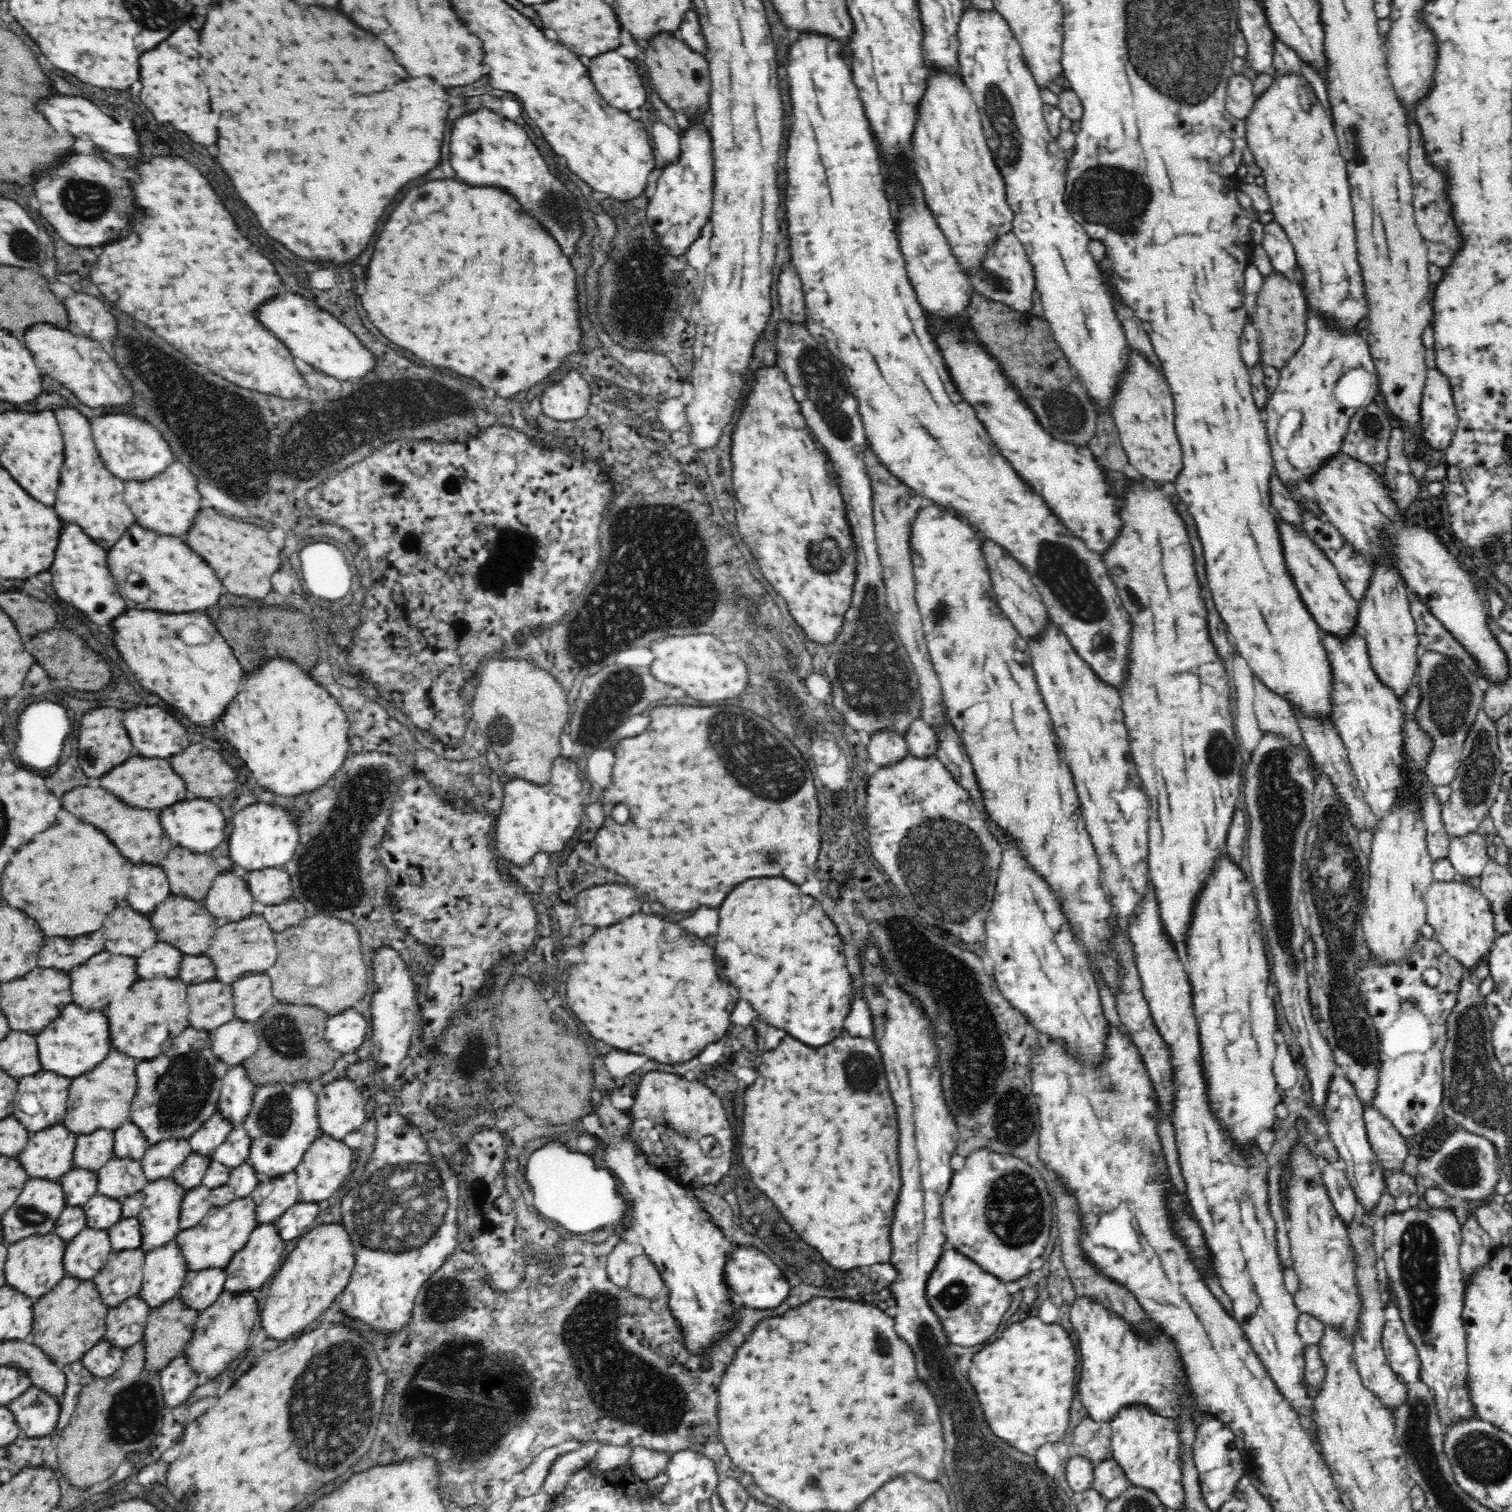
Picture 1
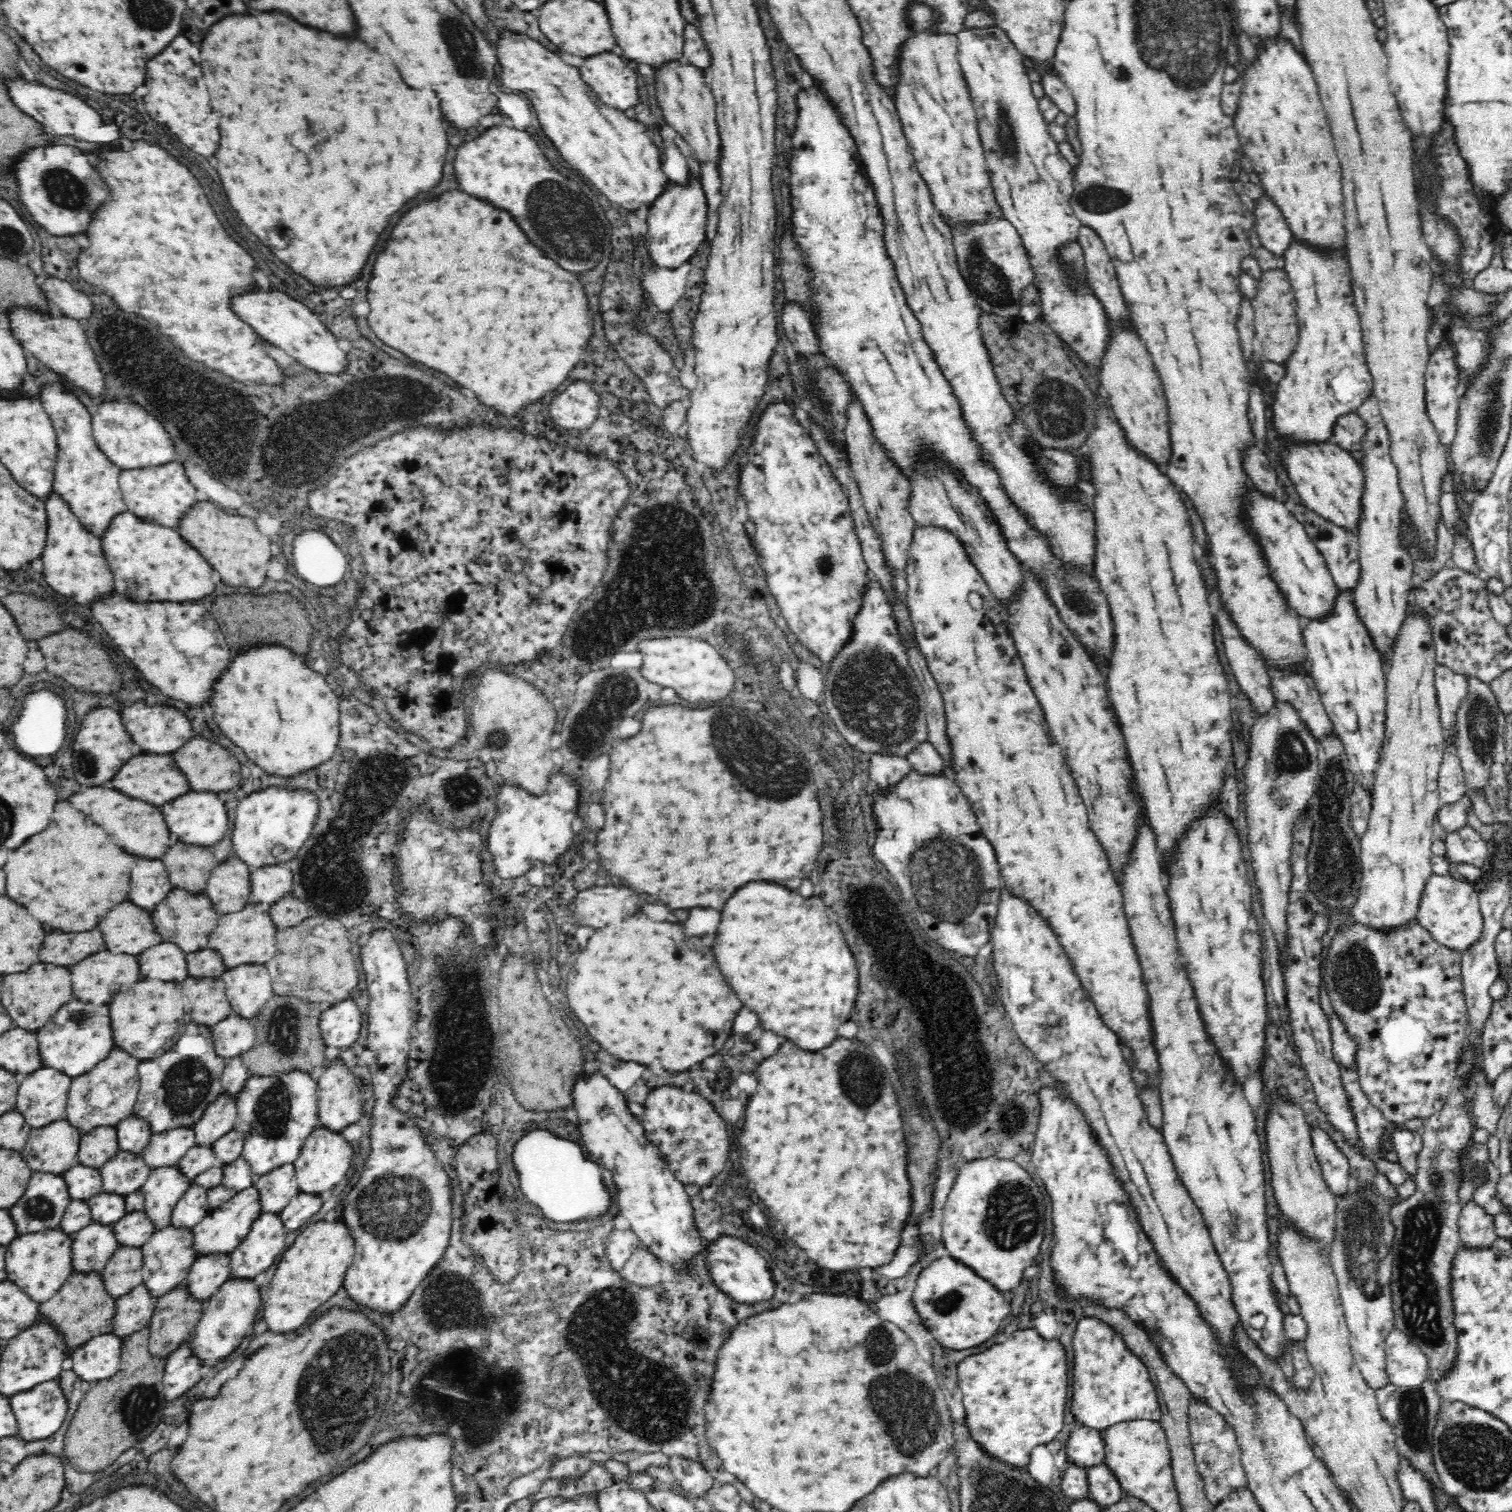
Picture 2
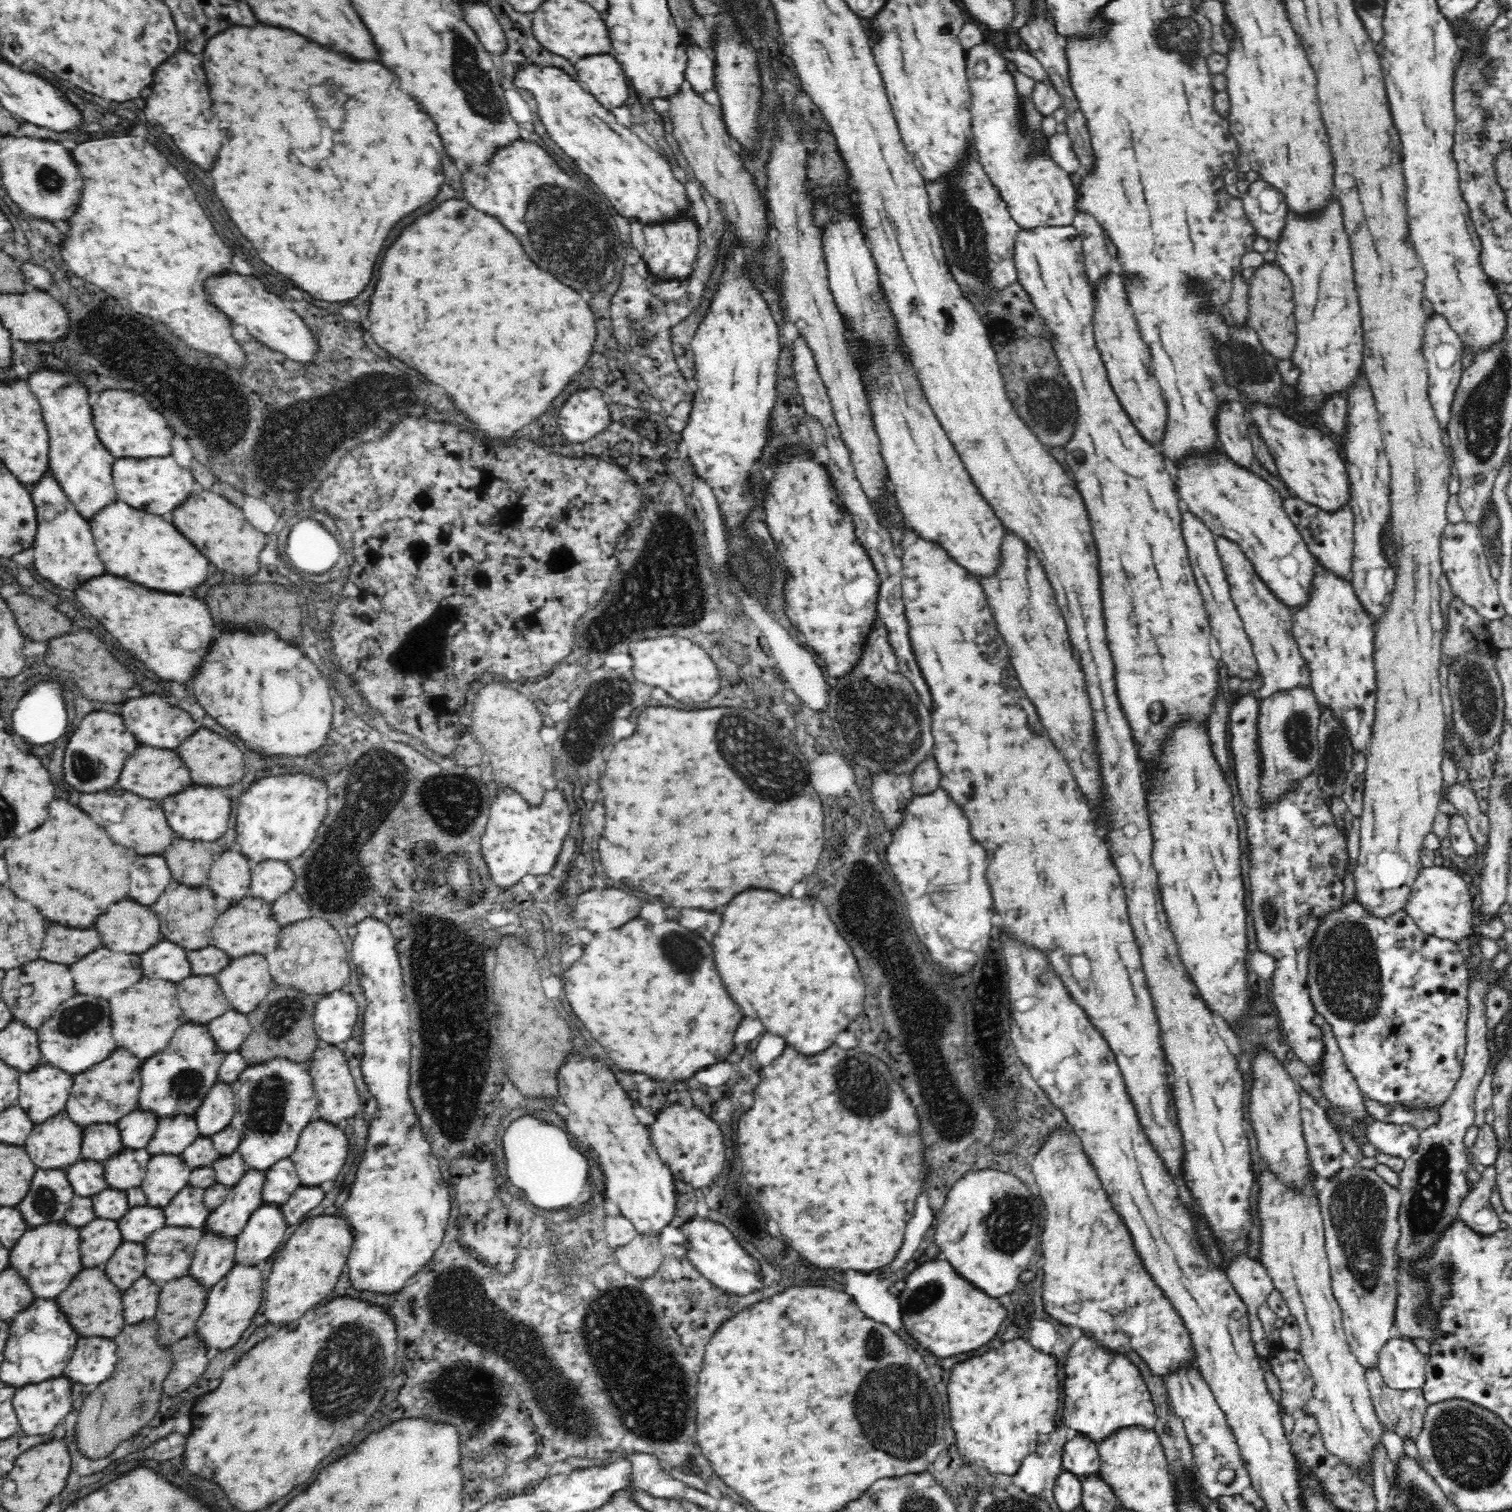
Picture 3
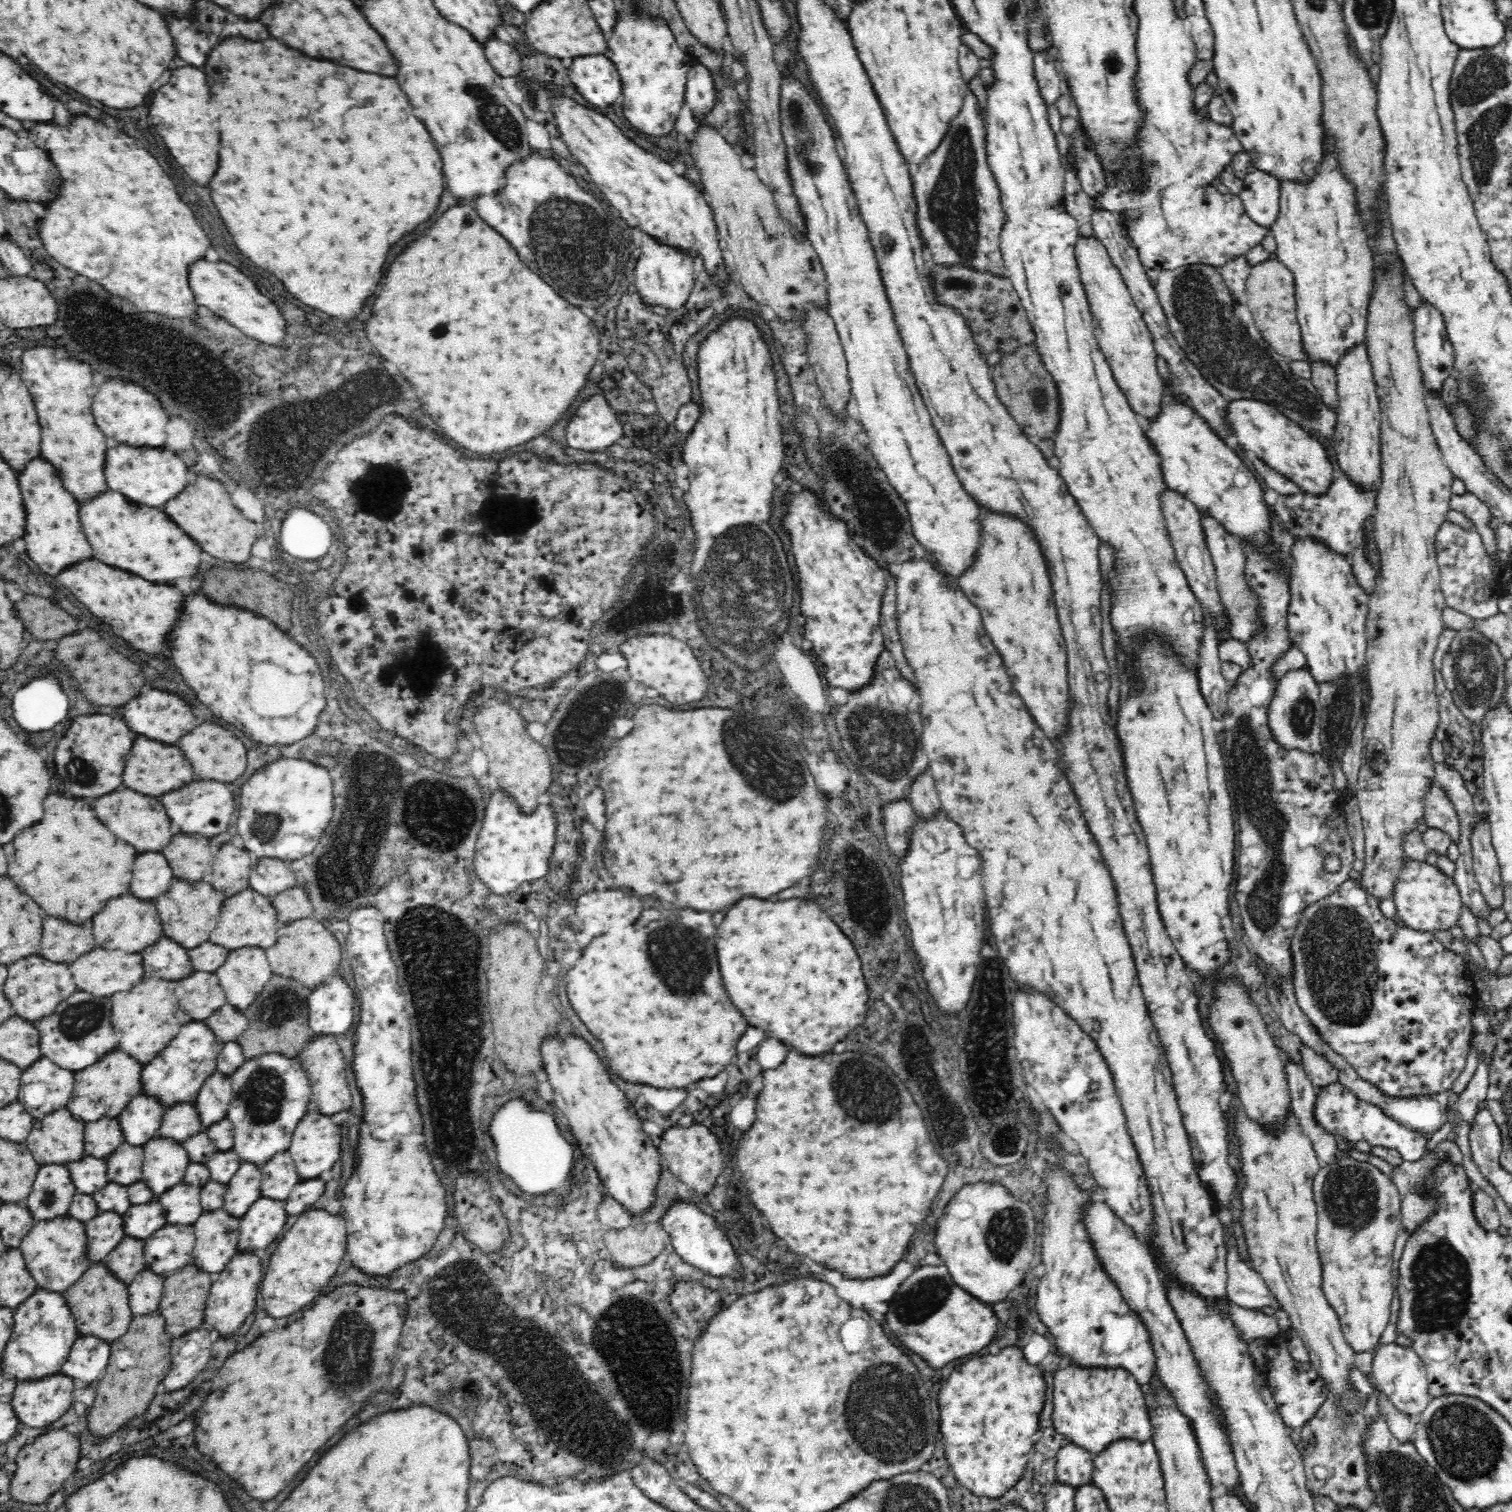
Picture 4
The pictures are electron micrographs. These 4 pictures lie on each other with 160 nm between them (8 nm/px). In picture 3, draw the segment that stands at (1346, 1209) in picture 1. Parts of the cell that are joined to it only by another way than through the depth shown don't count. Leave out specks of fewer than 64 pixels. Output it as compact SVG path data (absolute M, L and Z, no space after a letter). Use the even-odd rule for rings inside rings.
M1301 1089L1300 1114L1306 1146L1315 1174L1320 1180L1334 1178L1342 1166L1344 1147L1339 1134L1326 1119L1325 1110Z

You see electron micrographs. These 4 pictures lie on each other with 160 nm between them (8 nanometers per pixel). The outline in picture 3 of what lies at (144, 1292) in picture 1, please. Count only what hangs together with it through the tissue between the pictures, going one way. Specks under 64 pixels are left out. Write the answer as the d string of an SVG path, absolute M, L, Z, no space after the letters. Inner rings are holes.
M164 1226L144 1242L146 1276L162 1287L189 1274L194 1252L201 1242L199 1228Z

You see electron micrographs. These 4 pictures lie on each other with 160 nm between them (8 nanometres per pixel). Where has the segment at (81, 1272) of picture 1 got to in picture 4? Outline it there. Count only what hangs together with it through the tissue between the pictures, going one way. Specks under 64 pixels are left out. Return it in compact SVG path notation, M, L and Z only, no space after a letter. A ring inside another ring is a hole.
M102 1212L94 1220L84 1222L86 1224L86 1248L88 1248L88 1260L100 1262L104 1260L124 1238L124 1226L122 1218L114 1212Z

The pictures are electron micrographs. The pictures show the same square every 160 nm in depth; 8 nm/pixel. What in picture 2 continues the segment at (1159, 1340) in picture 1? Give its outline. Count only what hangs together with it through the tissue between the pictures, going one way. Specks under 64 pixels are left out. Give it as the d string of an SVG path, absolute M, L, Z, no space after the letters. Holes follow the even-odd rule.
M1097 1316L1078 1318L1073 1335L1074 1384L1071 1412L1078 1424L1104 1431L1125 1420L1160 1421L1162 1411L1158 1392L1150 1379L1148 1367L1126 1345L1124 1337Z

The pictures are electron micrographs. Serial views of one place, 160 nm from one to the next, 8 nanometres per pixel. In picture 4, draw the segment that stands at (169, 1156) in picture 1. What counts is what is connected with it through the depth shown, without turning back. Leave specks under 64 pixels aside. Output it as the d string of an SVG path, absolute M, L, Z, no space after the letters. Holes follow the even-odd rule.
M182 1102L165 1108L162 1126L158 1130L160 1138L184 1144L188 1138L206 1130L200 1122L197 1108L193 1103Z

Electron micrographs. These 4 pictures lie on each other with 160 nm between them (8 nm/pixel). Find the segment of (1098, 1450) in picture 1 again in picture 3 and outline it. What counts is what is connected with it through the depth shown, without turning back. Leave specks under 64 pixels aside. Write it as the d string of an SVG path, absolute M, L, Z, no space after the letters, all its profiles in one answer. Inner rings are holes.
M1082 1432L1070 1434L1068 1442L1063 1447L1062 1466L1064 1470L1069 1470L1082 1477L1098 1474L1101 1462L1097 1443Z

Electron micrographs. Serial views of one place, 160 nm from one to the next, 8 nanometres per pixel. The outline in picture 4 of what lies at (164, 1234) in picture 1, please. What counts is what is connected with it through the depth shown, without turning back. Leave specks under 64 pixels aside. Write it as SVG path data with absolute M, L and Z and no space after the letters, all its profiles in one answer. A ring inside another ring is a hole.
M150 1140L144 1152L144 1182L156 1198L184 1180L190 1159L182 1144L174 1144L172 1140Z

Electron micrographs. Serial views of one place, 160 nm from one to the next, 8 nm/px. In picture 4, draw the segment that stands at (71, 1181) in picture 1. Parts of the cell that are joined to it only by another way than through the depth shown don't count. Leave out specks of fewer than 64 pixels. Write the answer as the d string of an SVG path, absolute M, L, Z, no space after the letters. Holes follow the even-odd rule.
M82 1158L74 1164L68 1164L70 1178L78 1194L92 1194L102 1190L108 1184L106 1162L98 1158Z

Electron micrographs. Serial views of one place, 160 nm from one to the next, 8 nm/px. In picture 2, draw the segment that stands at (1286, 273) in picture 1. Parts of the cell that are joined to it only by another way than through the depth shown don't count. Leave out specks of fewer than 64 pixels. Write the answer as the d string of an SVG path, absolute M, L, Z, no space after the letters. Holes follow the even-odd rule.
M1268 196L1262 197L1254 205L1254 225L1261 245L1274 256L1284 258L1293 243L1292 231Z

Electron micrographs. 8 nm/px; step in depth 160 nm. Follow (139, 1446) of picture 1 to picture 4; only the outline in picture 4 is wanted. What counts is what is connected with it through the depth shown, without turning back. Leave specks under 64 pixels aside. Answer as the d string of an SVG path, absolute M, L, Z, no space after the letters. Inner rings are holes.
M157 1313L152 1316L134 1318L128 1330L114 1340L106 1374L95 1387L92 1408L88 1410L86 1422L88 1432L100 1444L114 1432L142 1416L153 1402L156 1385L163 1381L171 1368L171 1342L173 1337L166 1334L165 1321Z

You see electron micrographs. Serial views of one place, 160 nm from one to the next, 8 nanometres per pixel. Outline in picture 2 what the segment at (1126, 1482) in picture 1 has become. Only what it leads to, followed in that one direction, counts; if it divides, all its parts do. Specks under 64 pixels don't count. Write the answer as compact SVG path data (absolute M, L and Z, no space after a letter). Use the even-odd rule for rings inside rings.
M1105 1462L1087 1469L1088 1492L1087 1498L1106 1508L1117 1503L1125 1494L1118 1477Z

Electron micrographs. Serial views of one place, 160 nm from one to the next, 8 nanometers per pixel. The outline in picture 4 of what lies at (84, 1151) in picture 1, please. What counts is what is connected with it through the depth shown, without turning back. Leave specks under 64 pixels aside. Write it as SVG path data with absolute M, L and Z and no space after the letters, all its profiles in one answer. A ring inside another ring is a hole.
M98 1120L94 1124L86 1124L84 1142L86 1154L104 1158L110 1156L122 1144L122 1130L116 1120Z

